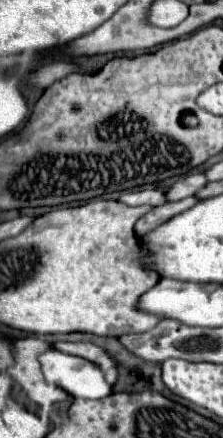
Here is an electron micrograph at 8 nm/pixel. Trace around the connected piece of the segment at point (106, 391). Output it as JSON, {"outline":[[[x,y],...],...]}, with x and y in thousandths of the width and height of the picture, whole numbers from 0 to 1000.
{"outline":[[[215,797],[179,811],[197,861],[224,874],[278,879],[323,906],[368,911],[457,911],[502,897],[502,879],[475,874],[457,842],[341,811],[278,806],[260,797]]]}

